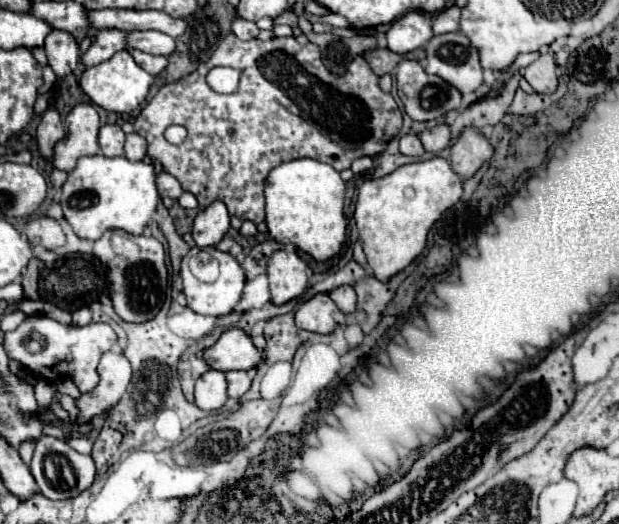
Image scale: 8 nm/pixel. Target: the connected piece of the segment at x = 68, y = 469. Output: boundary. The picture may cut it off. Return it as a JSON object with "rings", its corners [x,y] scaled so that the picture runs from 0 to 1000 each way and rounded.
{"rings":[[[73,830],[57,842],[57,861],[50,876],[50,906],[60,918],[63,937],[76,952],[115,952],[147,929],[153,914],[153,884],[147,868],[124,865],[105,842]]]}

